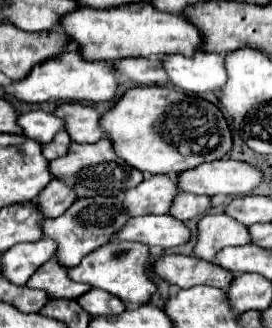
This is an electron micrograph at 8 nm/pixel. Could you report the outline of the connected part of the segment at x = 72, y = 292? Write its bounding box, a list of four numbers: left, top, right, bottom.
[26,258,90,298]

